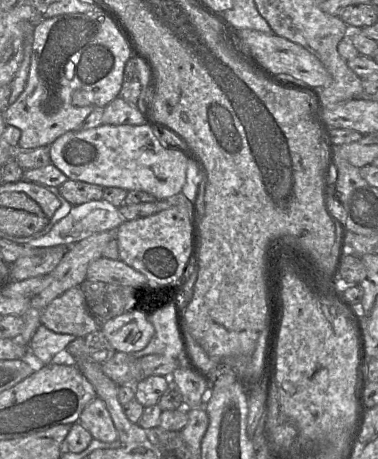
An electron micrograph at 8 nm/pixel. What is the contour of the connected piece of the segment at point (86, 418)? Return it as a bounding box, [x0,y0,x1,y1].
[79,397,119,443]

